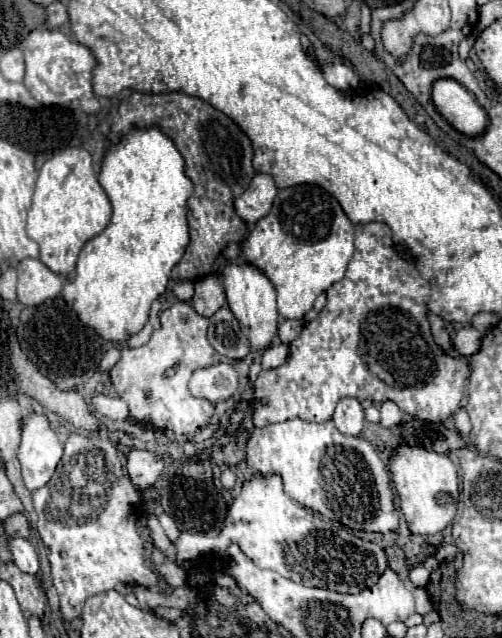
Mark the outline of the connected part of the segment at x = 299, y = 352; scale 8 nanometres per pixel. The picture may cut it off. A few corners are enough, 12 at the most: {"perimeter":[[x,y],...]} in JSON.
{"perimeter":[[389,226],[255,378],[253,424],[343,396],[447,420],[471,356],[435,344]]}

